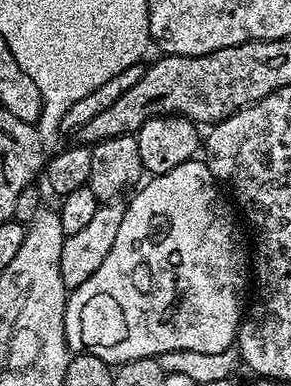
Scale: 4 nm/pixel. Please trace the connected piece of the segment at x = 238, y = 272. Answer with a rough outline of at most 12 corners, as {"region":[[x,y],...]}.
{"region":[[195,157],[129,196],[71,352],[224,353],[248,251]]}

